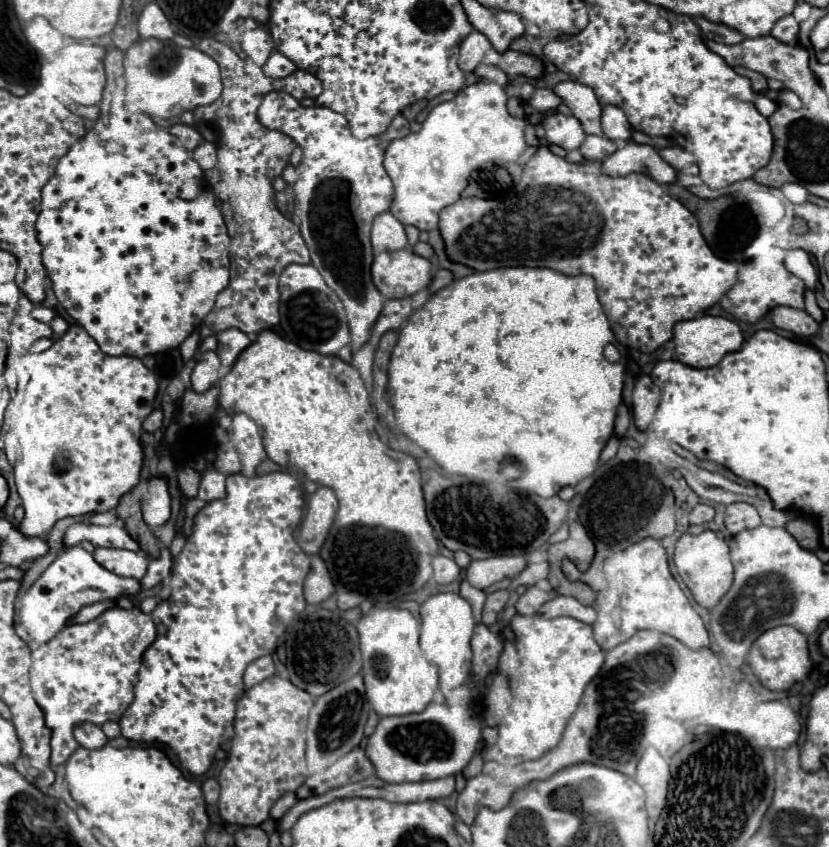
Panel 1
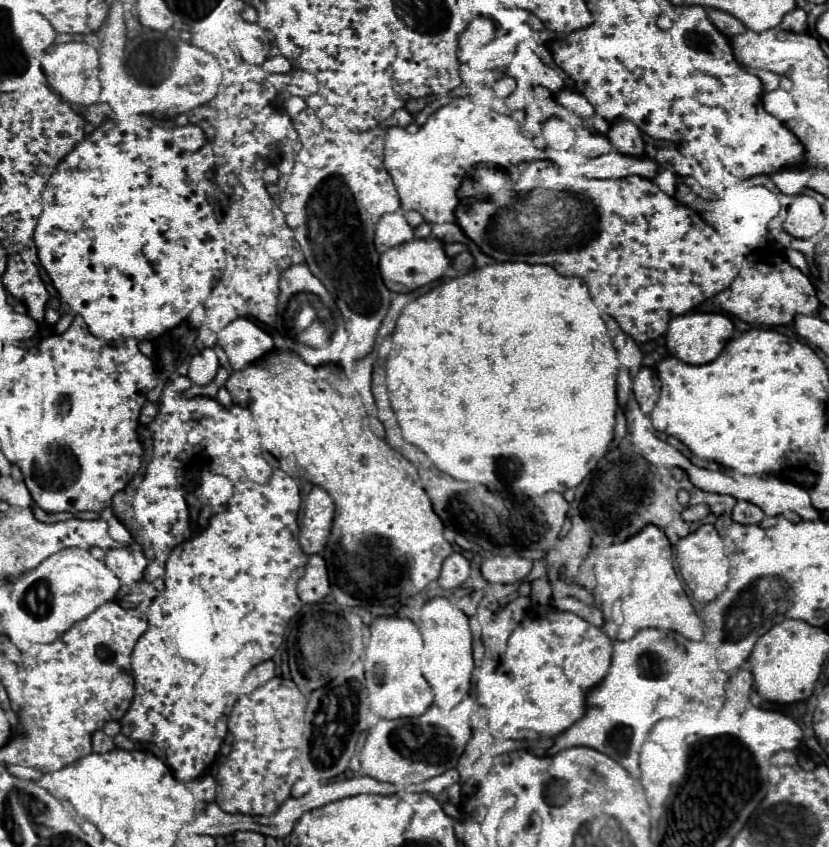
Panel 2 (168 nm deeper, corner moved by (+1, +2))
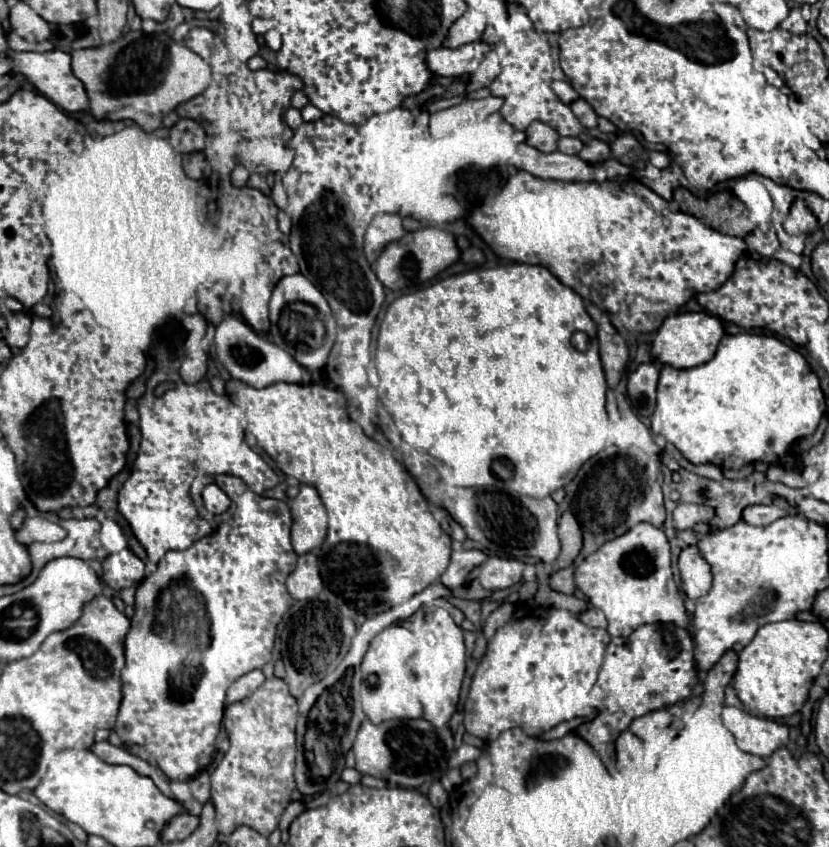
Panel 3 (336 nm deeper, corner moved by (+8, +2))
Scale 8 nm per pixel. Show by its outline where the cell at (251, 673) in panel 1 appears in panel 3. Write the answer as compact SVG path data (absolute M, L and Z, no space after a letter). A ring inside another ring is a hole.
M253 670L253 672L241 676L239 680L235 680L235 682L229 686L227 696L225 696L225 702L231 704L231 702L239 702L239 700L251 696L263 682L265 682L265 676L263 676L261 670Z

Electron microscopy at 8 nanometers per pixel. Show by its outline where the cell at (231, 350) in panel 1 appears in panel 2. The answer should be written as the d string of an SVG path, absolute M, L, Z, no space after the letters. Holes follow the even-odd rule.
M236 318L226 328L222 328L218 332L218 342L234 370L246 366L274 346L272 338L258 324L246 318Z

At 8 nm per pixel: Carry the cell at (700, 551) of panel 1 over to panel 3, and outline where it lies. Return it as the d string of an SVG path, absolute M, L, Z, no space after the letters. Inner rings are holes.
M689 546L679 556L679 572L681 572L681 588L691 598L697 600L711 590L711 568L701 558L695 546Z

